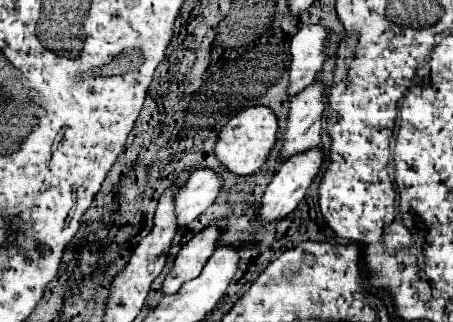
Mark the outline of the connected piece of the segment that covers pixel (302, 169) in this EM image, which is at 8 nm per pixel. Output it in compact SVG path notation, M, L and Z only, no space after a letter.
M321 146L309 148L309 152L301 152L301 156L291 156L285 160L263 194L263 218L273 222L293 212L305 198L307 188L315 180L323 162L325 154Z

